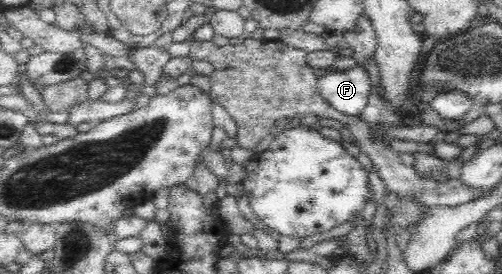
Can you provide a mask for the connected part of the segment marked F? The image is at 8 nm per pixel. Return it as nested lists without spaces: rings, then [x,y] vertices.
[[[362,67],[336,70],[321,76],[317,81],[317,92],[336,111],[345,116],[358,116],[366,107],[371,81]]]

